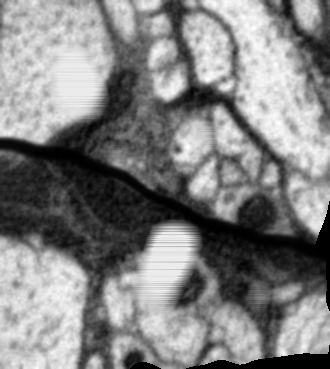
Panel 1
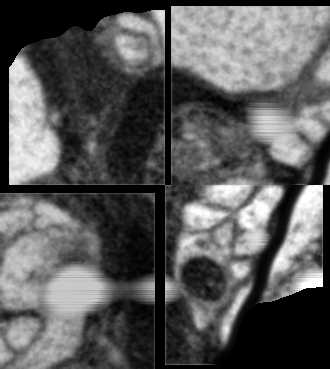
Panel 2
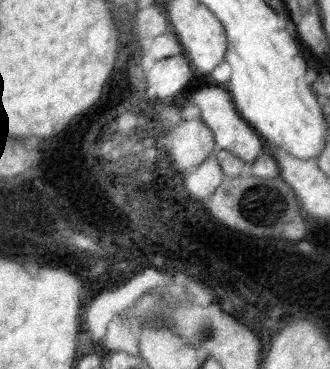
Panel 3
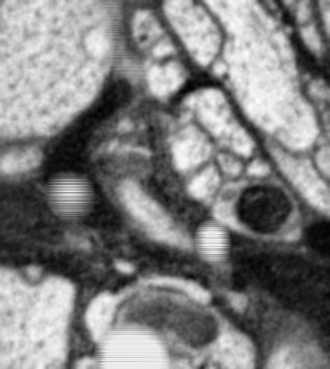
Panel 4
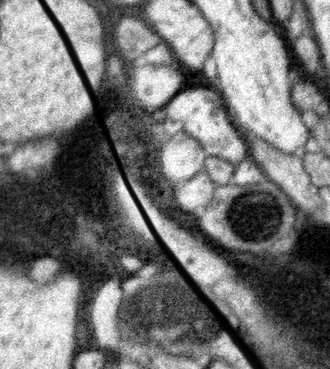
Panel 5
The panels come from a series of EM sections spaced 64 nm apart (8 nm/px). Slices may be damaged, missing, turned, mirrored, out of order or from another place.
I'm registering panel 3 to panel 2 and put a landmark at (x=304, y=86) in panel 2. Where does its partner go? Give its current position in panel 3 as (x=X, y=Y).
(x=126, y=28)

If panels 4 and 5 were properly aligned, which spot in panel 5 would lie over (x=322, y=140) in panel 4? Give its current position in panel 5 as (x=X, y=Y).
(x=315, y=144)

